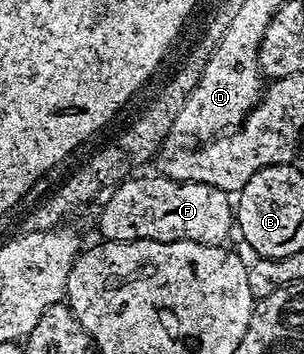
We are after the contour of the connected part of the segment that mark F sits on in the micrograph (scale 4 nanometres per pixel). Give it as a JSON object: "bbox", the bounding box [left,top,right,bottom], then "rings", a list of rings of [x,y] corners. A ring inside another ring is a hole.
{"bbox":[100,178,234,244],"rings":[[[135,178],[121,181],[107,193],[108,201],[100,212],[100,232],[104,240],[157,240],[158,242],[178,242],[189,240],[199,244],[225,243],[224,239],[234,232],[234,204],[229,193],[221,188],[204,184],[201,180],[185,179],[184,184],[176,180],[160,180],[157,184],[148,184],[140,188]]]}

